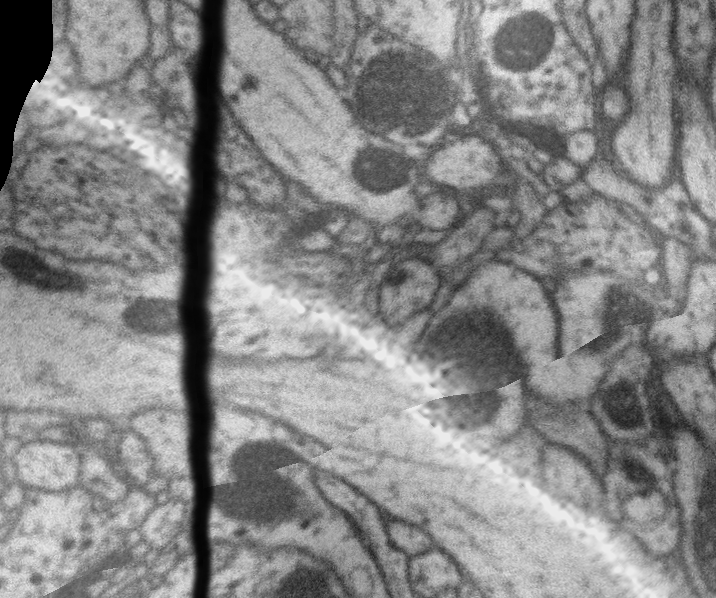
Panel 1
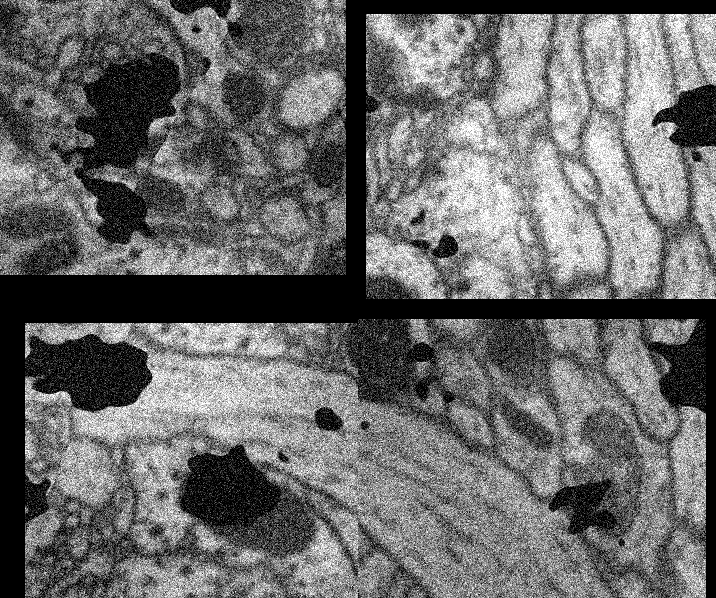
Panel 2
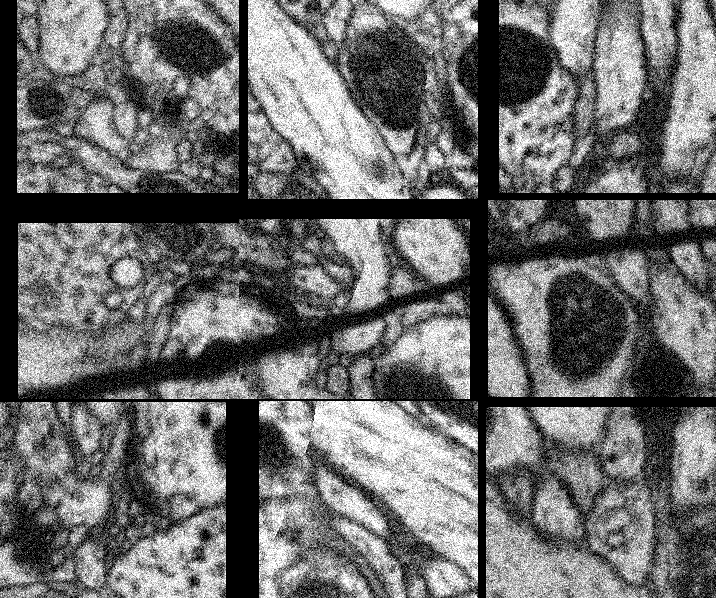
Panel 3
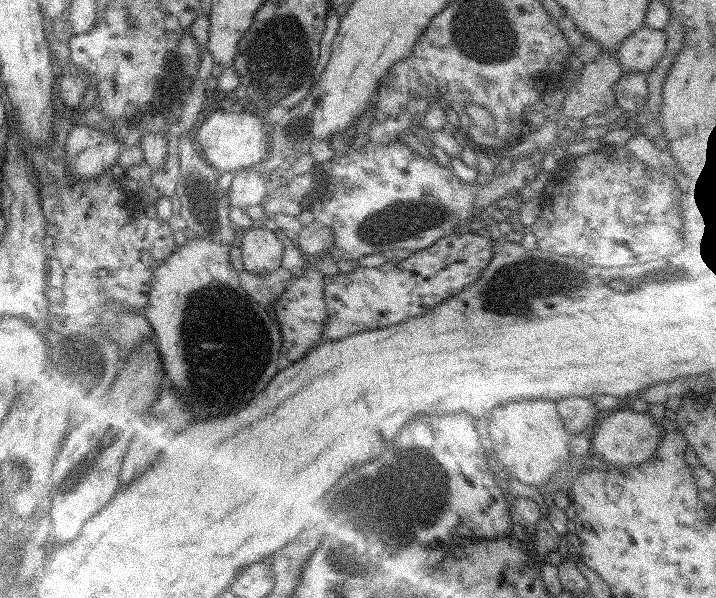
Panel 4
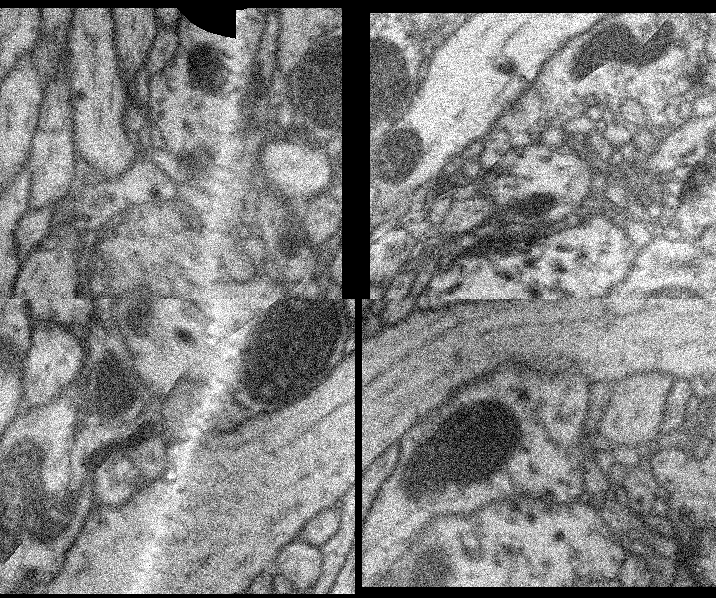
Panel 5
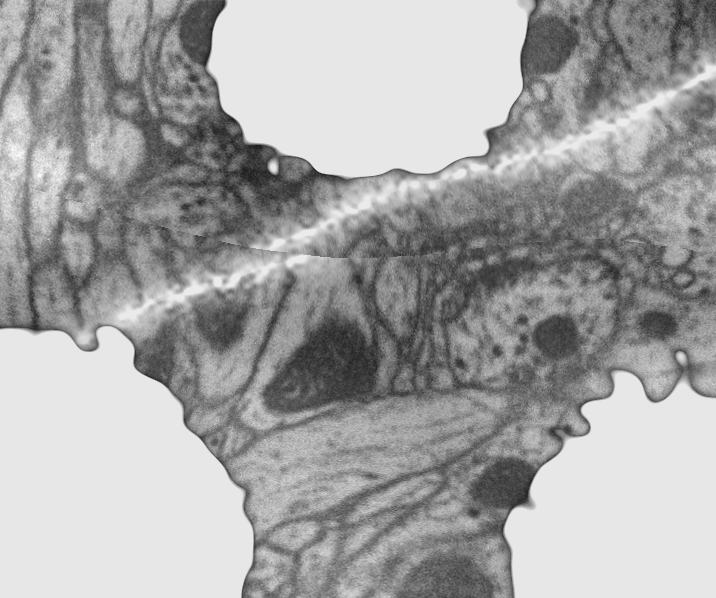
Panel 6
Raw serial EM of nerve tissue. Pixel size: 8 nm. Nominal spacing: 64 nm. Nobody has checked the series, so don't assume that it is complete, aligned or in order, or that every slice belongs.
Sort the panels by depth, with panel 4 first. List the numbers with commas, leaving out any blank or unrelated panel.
4, 2, 5, 1, 6, 3

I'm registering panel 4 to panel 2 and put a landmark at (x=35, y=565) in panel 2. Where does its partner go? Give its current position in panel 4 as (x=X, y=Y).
(x=602, y=540)

